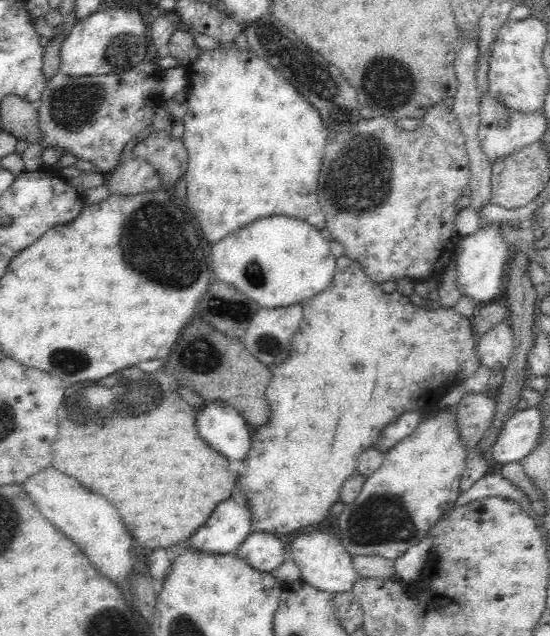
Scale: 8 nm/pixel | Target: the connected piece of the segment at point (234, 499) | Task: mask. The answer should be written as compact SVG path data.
M236 489L233 494L221 500L219 506L213 508L207 522L186 539L185 542L197 549L201 549L201 551L213 554L235 553L249 534L254 532L251 518L253 518L253 513L249 509L247 499Z

